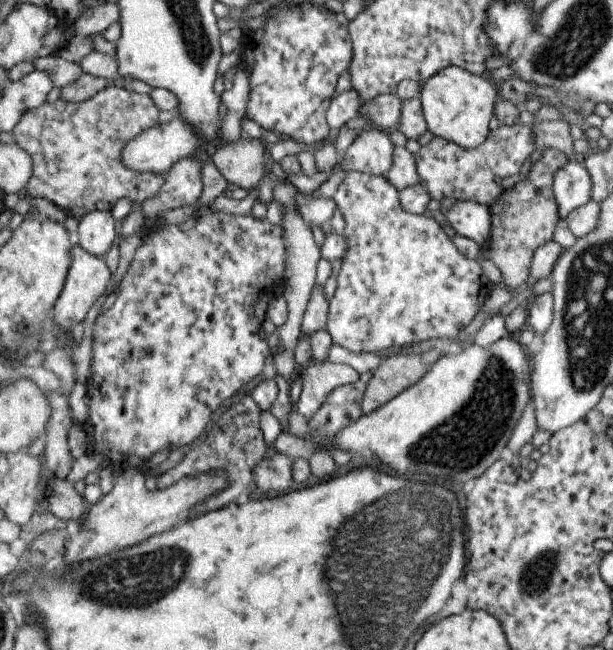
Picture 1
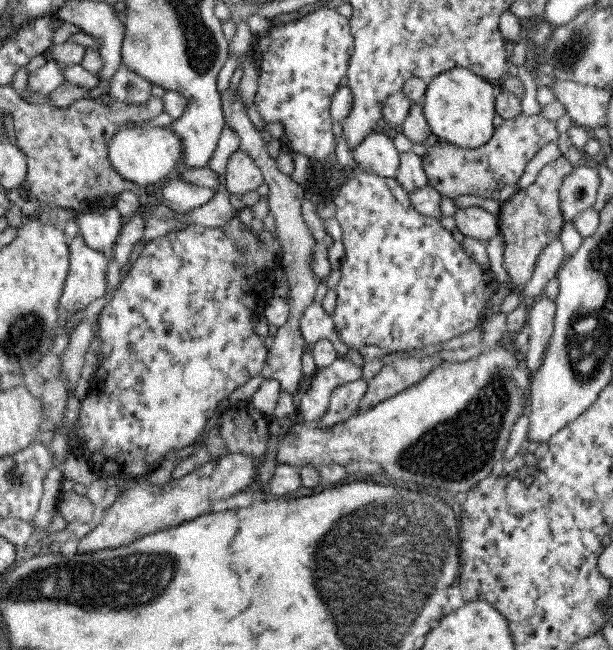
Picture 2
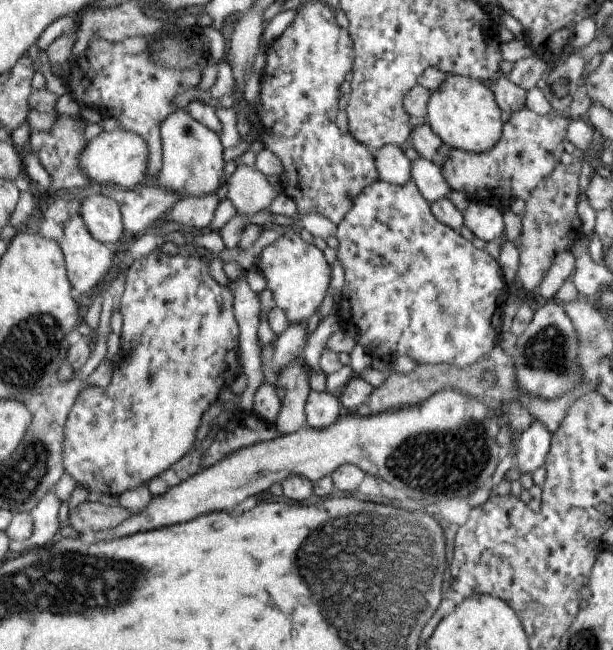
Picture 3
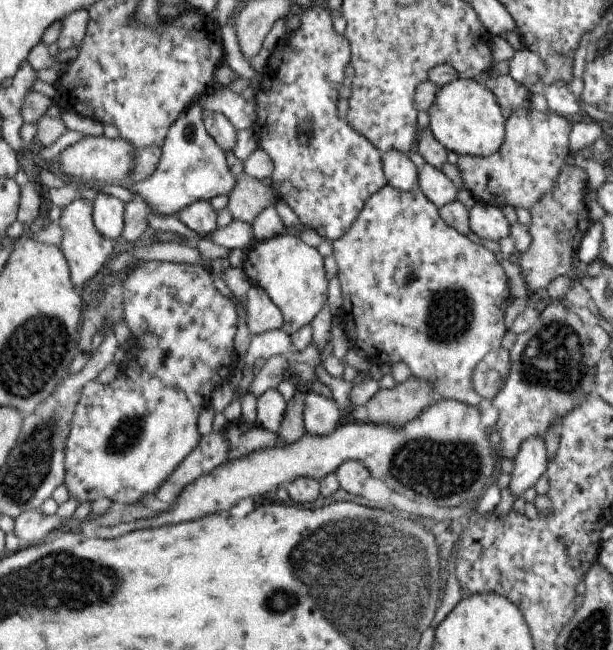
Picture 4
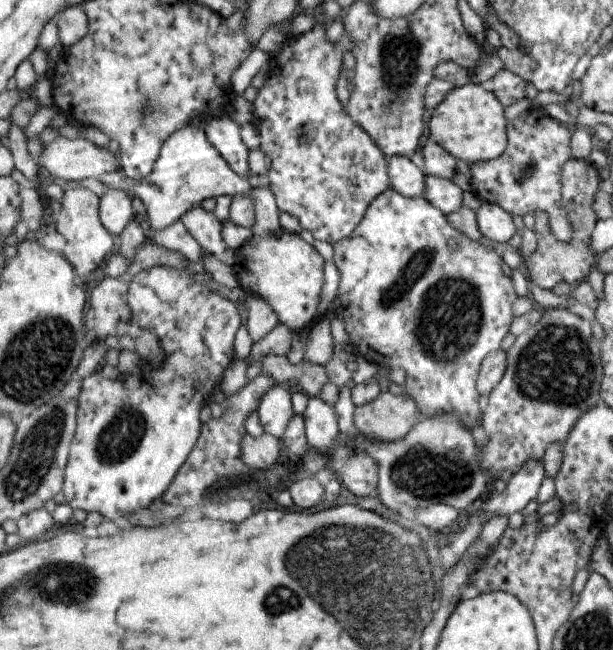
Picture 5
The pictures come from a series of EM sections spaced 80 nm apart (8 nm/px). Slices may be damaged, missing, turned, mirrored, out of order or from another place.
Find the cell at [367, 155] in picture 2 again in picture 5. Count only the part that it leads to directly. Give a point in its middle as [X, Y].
[407, 179]

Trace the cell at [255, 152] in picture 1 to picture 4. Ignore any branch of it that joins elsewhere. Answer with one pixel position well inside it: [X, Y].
[250, 199]

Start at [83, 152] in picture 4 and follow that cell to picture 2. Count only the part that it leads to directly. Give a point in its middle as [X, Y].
[144, 156]

